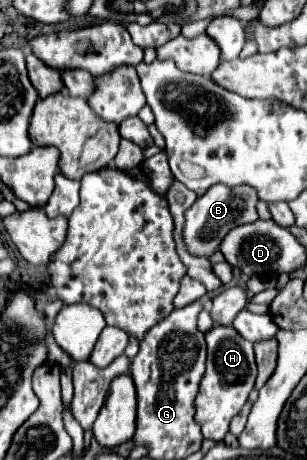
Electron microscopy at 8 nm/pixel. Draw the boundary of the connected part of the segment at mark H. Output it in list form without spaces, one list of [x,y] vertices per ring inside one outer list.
[[[213,326],[207,334],[207,370],[199,382],[199,392],[195,396],[195,422],[201,426],[203,438],[223,440],[229,432],[229,422],[245,406],[249,392],[255,386],[257,364],[253,354],[253,344],[247,342],[233,326]]]

